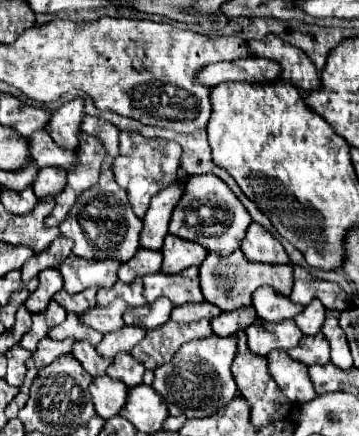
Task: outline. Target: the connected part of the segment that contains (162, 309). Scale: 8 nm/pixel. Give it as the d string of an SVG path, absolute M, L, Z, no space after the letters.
M157 299L155 303L149 305L149 313L145 317L139 317L139 319L133 319L131 315L123 315L123 321L127 325L137 325L141 329L157 329L161 327L165 321L169 321L169 315L171 315L171 309L173 305L169 303L169 299Z

